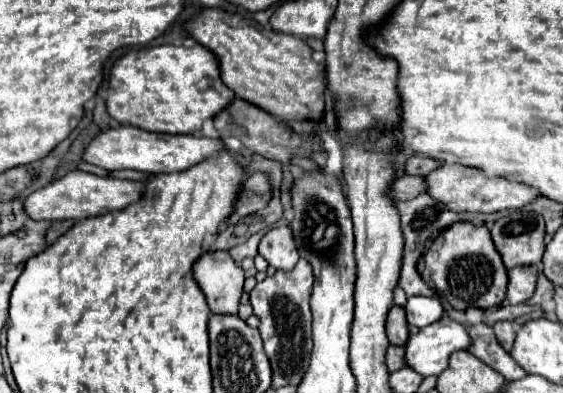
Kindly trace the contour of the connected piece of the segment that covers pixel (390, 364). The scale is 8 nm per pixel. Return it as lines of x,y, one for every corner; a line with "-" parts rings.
389,346
387,348
387,368
391,370
391,372
395,372
395,370
401,370
401,368
405,368
407,364
403,364
403,346

